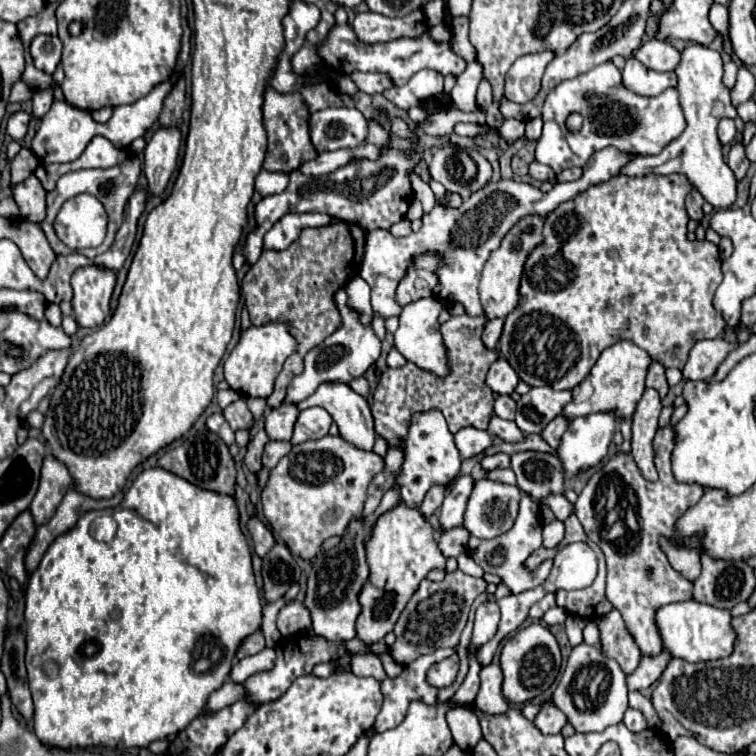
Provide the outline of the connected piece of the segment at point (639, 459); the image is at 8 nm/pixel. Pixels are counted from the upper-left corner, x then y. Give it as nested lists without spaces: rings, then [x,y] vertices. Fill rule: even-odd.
[[[647,388],[643,398],[639,400],[635,414],[633,414],[633,426],[631,426],[631,456],[643,474],[645,480],[653,482],[657,480],[657,470],[653,468],[653,436],[657,432],[657,418],[661,412],[661,400],[657,390]]]

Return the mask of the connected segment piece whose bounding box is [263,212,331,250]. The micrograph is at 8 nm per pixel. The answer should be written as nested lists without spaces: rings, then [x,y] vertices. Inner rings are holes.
[[[289,212],[281,220],[277,220],[273,228],[263,236],[263,248],[265,250],[285,250],[299,238],[303,228],[319,228],[319,226],[327,226],[329,222],[331,222],[331,216],[327,214]]]

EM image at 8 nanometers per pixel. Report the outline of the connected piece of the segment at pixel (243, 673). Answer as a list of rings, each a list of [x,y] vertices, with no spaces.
[[[263,648],[259,654],[253,654],[253,656],[247,656],[247,658],[239,660],[237,666],[233,666],[233,670],[231,670],[231,680],[233,682],[245,682],[253,674],[267,672],[267,670],[273,668],[275,658],[277,658],[275,650]]]

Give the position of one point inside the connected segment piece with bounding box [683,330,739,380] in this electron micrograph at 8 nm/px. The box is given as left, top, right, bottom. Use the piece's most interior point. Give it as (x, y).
(704, 359)

